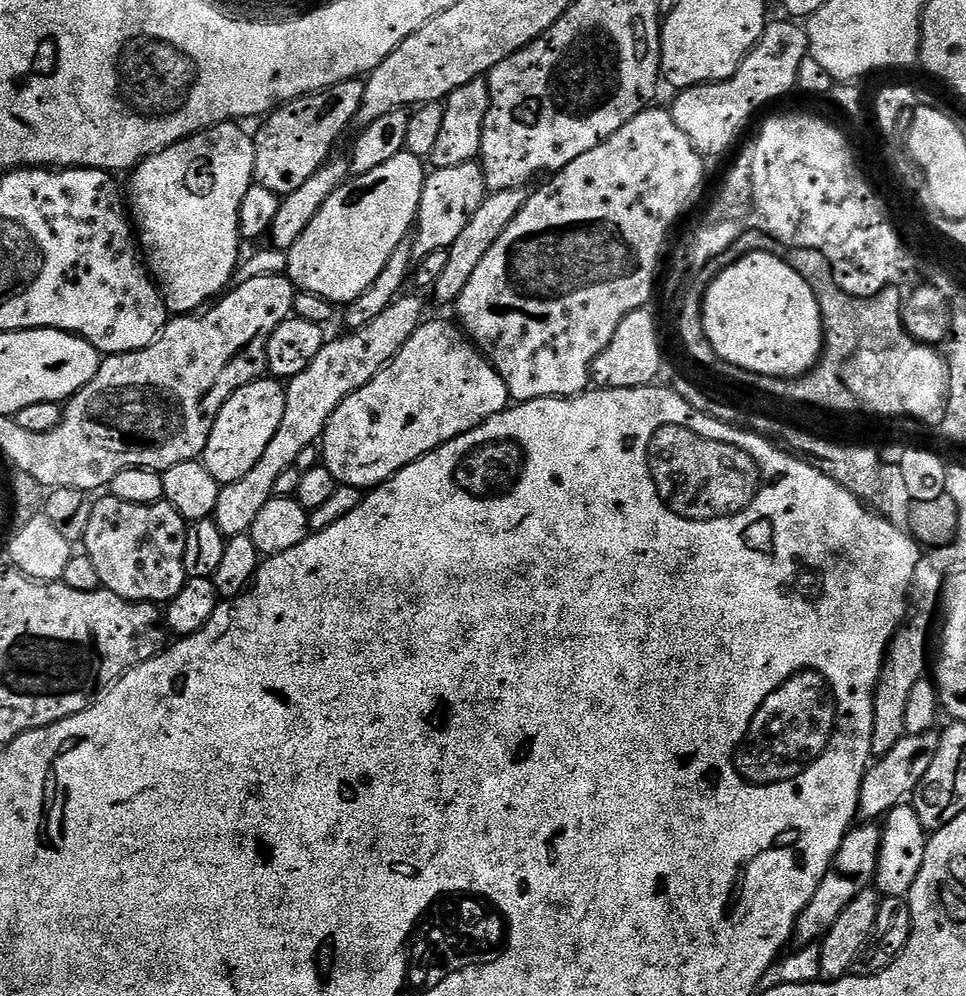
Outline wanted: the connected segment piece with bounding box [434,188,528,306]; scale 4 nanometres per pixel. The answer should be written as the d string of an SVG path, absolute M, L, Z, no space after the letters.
M521 188L492 192L485 197L482 206L478 208L477 214L474 214L470 222L466 224L466 229L462 230L457 241L447 251L446 270L443 271L434 289L434 295L436 295L438 303L450 306L459 300L466 288L466 284L470 282L470 277L472 277L472 274L474 274L478 265L482 262L482 258L486 256L488 250L493 248L494 242L502 236L506 226L520 212L527 197L527 191Z

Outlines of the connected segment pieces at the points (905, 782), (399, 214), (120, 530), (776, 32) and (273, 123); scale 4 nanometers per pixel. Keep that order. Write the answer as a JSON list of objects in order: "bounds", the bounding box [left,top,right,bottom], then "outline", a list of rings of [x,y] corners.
[{"bounds":[859,731,939,822],"outline":[[[935,731],[924,732],[920,736],[906,734],[898,746],[890,750],[890,754],[869,763],[860,787],[859,819],[864,822],[883,821],[893,808],[905,803],[915,793],[918,782],[922,782],[926,770],[930,770],[930,762],[934,762],[934,754],[938,754],[939,741],[939,735]]]},{"bounds":[286,150,426,306],"outline":[[[405,150],[390,158],[390,162],[382,162],[378,170],[349,179],[341,188],[334,190],[322,210],[318,210],[318,218],[306,226],[302,238],[298,238],[298,242],[294,242],[292,249],[286,253],[286,275],[297,289],[318,294],[336,306],[347,306],[357,300],[376,281],[378,274],[382,274],[386,262],[390,262],[390,254],[394,254],[394,250],[398,250],[401,242],[409,239],[413,231],[422,202],[426,175],[424,164],[421,157]]]},{"bounds":[82,494,189,605],"outline":[[[111,494],[101,496],[101,500],[92,501],[90,526],[86,526],[82,541],[83,551],[98,569],[101,589],[139,604],[167,605],[186,579],[184,555],[189,525],[167,502],[139,504],[122,502]]]},{"bounds":[670,18,809,156],"outline":[[[783,18],[769,23],[764,36],[749,52],[742,66],[728,80],[717,84],[699,84],[675,93],[676,101],[670,104],[674,122],[682,129],[682,134],[690,138],[701,156],[720,156],[740,136],[740,131],[748,124],[748,119],[763,104],[776,100],[797,87],[796,79],[802,62],[809,56],[808,34],[799,23]]]},{"bounds":[254,80,364,198],"outline":[[[343,80],[341,84],[335,84],[324,89],[323,92],[314,92],[310,96],[301,96],[299,100],[289,100],[287,104],[281,104],[263,121],[257,132],[254,132],[256,141],[256,153],[254,154],[254,170],[256,171],[255,183],[266,186],[266,190],[274,190],[281,198],[294,194],[298,186],[302,186],[322,165],[327,164],[333,155],[332,147],[340,140],[340,135],[349,127],[353,127],[358,110],[362,106],[362,94],[364,93],[364,80]]]}]

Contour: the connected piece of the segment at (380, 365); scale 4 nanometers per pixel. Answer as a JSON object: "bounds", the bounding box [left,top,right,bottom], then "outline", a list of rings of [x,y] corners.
{"bounds":[214,295,425,538],"outline":[[[401,295],[368,328],[357,328],[349,331],[349,336],[340,336],[337,340],[329,339],[318,350],[314,362],[302,370],[302,374],[293,376],[286,384],[286,414],[282,414],[282,426],[278,434],[270,438],[266,454],[258,458],[258,466],[233,484],[225,484],[218,494],[218,506],[214,519],[218,530],[225,538],[230,536],[247,536],[258,518],[262,506],[274,496],[274,482],[282,475],[282,470],[290,470],[295,465],[302,450],[313,447],[323,437],[324,427],[330,422],[334,410],[342,406],[350,394],[362,390],[380,371],[391,364],[394,357],[410,342],[412,335],[421,324],[425,323],[424,304],[416,296]]]}

